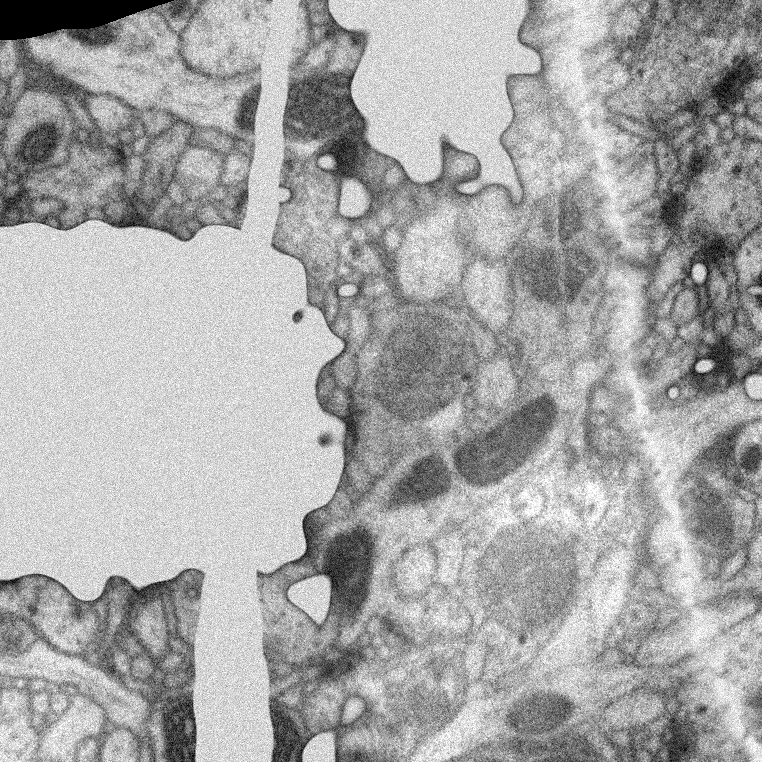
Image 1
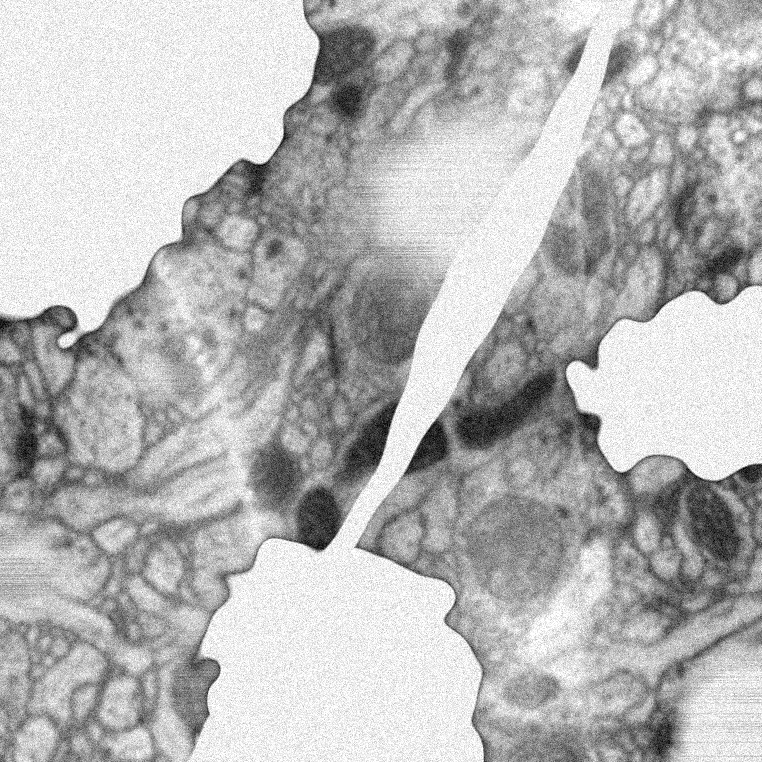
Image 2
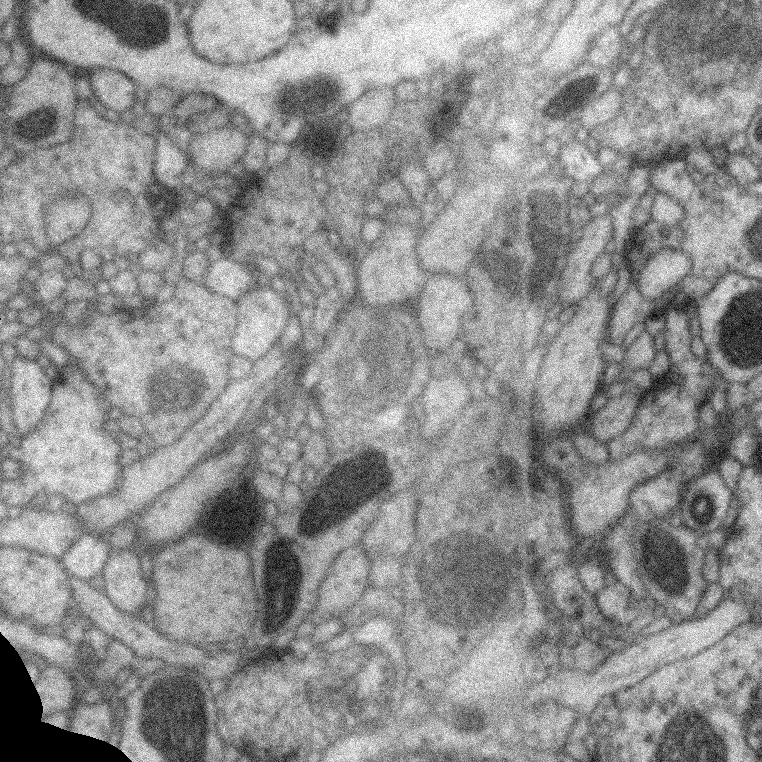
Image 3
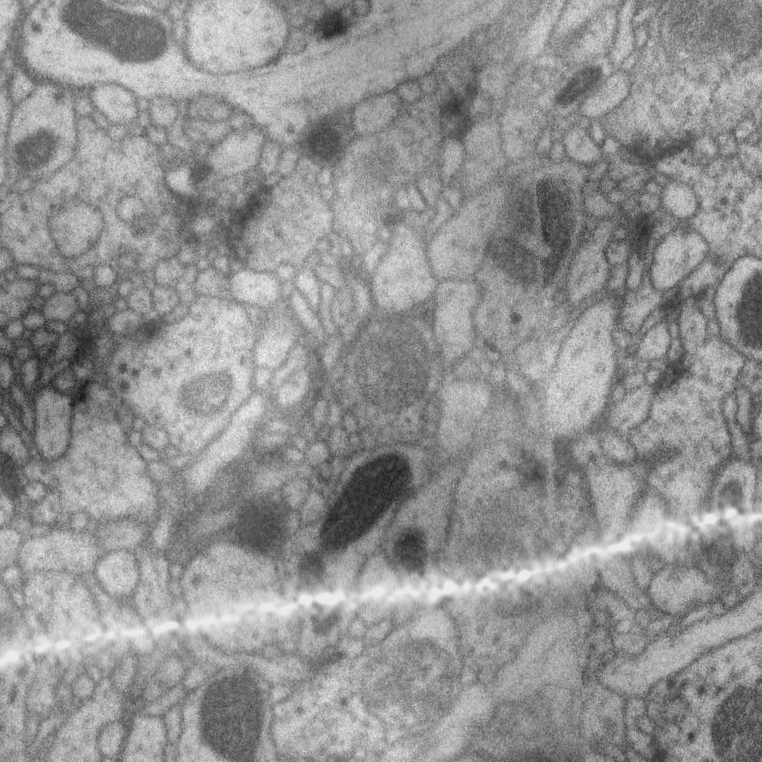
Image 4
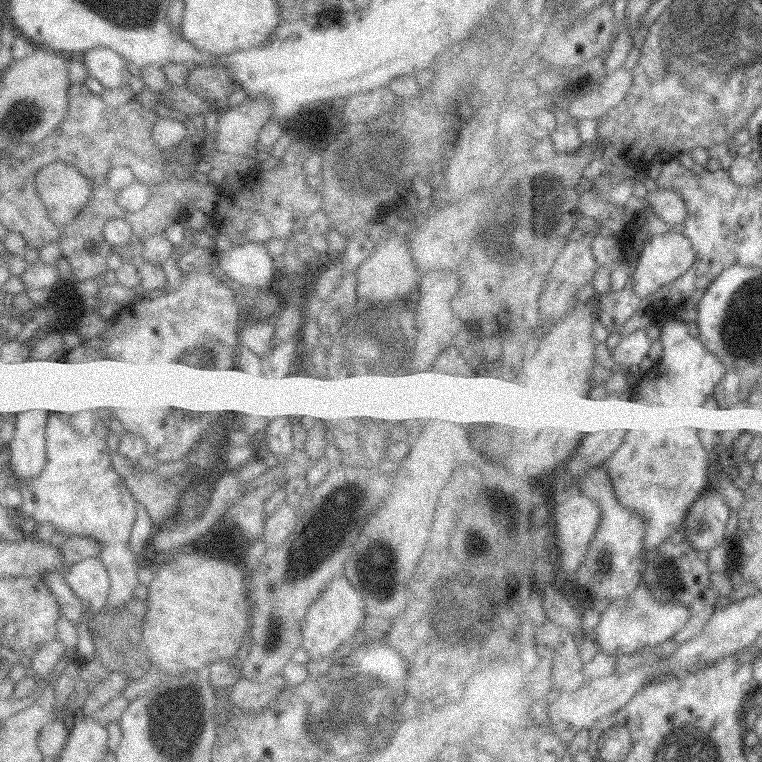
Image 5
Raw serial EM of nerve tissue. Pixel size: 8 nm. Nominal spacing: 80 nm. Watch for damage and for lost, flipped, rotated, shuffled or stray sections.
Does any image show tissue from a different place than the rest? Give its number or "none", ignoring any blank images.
none

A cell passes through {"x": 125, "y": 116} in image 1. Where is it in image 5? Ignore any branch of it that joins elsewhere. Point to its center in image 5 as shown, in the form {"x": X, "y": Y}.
{"x": 109, "y": 69}

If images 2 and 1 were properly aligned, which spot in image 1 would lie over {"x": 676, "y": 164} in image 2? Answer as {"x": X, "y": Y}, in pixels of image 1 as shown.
{"x": 658, "y": 168}

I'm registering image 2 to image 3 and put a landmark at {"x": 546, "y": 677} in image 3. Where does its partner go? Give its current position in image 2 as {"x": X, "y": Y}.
{"x": 608, "y": 648}

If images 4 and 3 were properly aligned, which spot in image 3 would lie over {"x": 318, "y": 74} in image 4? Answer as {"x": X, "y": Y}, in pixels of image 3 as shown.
{"x": 314, "y": 70}

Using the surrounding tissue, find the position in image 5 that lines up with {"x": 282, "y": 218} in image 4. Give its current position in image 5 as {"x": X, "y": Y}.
{"x": 272, "y": 198}

